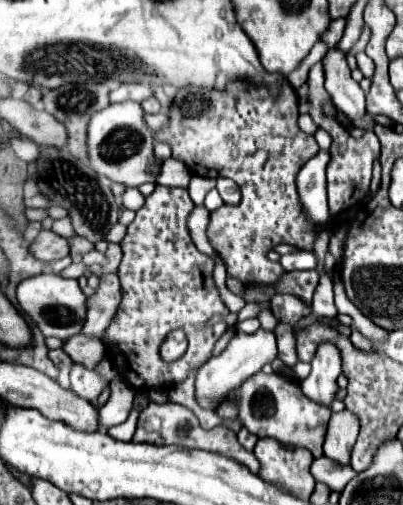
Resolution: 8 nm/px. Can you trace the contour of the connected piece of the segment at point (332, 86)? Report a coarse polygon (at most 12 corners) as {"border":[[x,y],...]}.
{"border":[[333,19],[321,41],[325,89],[351,121],[365,113],[365,93],[337,49],[345,19]]}

